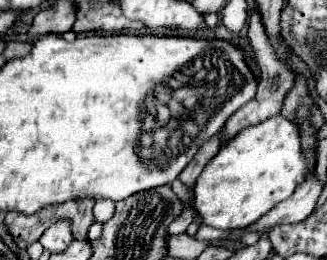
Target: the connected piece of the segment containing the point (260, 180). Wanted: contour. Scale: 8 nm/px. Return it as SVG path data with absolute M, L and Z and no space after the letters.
M283 115L269 117L225 141L219 153L205 165L193 189L195 209L203 225L217 229L249 227L277 203L289 199L309 173L309 167L311 161L301 151L297 125Z

